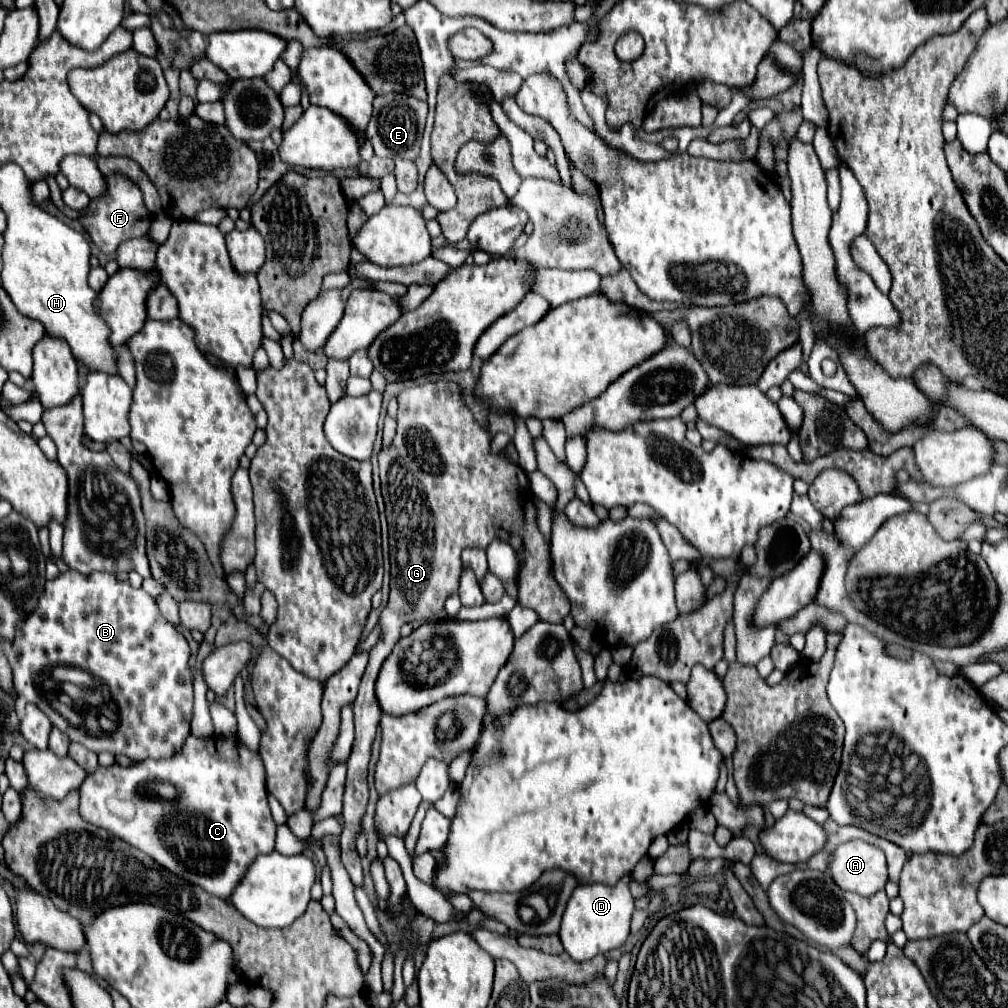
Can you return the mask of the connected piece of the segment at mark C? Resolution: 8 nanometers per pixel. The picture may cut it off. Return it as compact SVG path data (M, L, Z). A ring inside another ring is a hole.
M236 730L228 736L212 736L204 740L188 736L184 750L172 758L144 760L136 766L98 766L98 770L80 786L80 816L110 834L116 834L116 838L124 838L124 842L136 846L160 866L172 870L172 874L180 874L184 880L224 900L228 900L252 858L258 854L270 854L276 840L276 824L268 808L264 762L260 752L246 748ZM160 782L168 782L176 788L172 800L160 796Z

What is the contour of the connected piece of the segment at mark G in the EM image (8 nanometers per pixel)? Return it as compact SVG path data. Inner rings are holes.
M428 382L422 386L406 388L398 396L398 428L396 436L392 440L392 446L382 448L378 452L380 462L380 478L382 478L382 496L386 504L386 518L390 528L390 564L392 564L392 582L390 582L390 600L388 606L380 614L380 638L370 650L370 660L358 690L358 696L352 704L356 714L356 740L352 746L352 754L348 758L348 776L346 776L346 788L344 788L344 808L342 808L342 864L348 870L352 884L362 888L364 886L364 872L360 864L360 856L356 852L356 838L362 834L362 816L366 812L368 804L368 762L372 754L372 742L378 732L378 724L382 718L380 704L376 702L376 678L380 672L380 666L384 658L388 658L388 652L392 652L392 646L400 638L400 628L404 622L430 622L434 620L442 610L448 596L456 594L458 590L458 578L462 570L460 554L464 548L490 544L492 538L506 540L516 556L518 556L518 604L532 608L540 614L546 622L560 622L570 612L570 602L558 582L550 574L550 552L548 544L538 530L536 524L536 509L533 502L532 490L528 484L526 472L510 464L502 454L490 452L492 434L482 428L472 412L468 410L466 402L460 396L460 386L456 382Z

